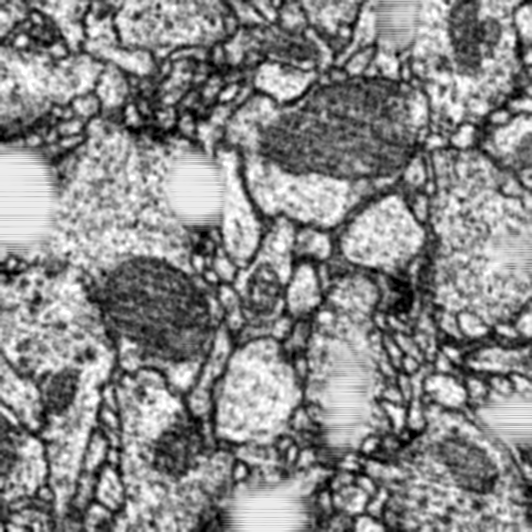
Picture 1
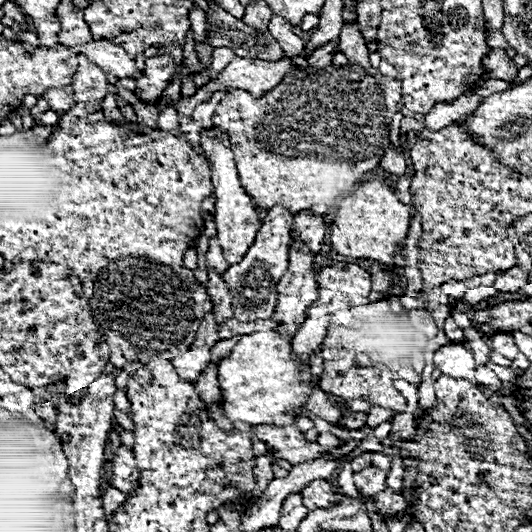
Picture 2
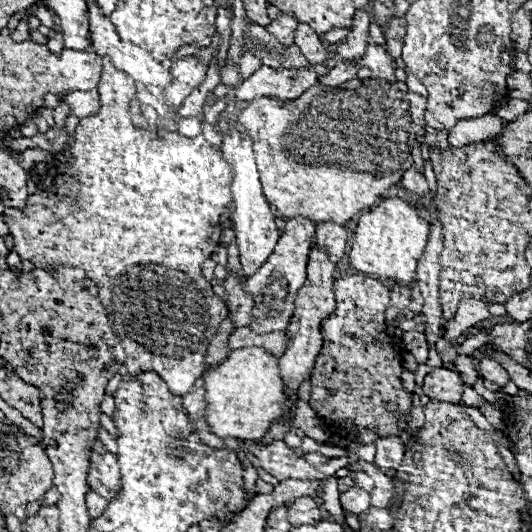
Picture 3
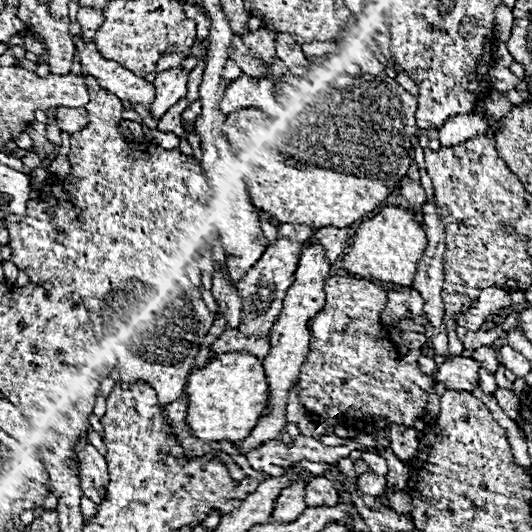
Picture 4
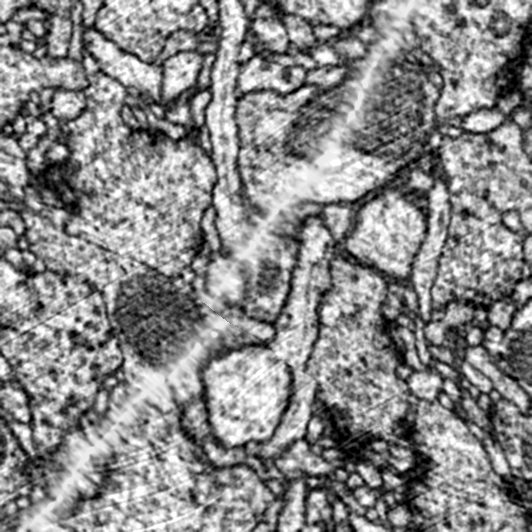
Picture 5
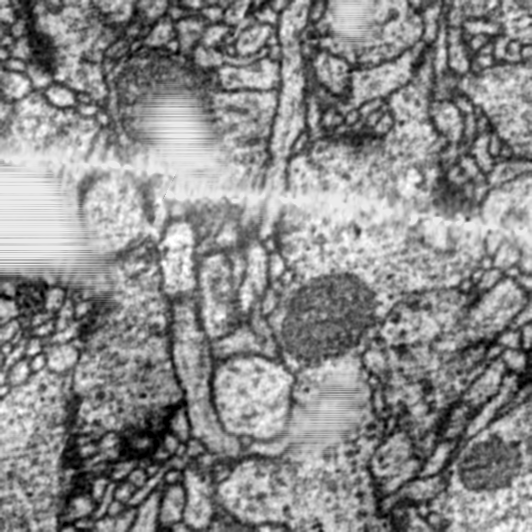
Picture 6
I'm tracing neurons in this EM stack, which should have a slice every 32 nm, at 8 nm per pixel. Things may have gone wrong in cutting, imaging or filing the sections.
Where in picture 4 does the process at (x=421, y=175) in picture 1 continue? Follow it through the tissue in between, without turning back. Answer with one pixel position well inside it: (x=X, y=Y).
(x=411, y=191)

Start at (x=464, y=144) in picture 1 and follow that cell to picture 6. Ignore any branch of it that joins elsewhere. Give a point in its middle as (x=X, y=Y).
(x=62, y=97)

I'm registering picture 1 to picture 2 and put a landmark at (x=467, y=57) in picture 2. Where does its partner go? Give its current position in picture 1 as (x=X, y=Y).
(x=498, y=73)

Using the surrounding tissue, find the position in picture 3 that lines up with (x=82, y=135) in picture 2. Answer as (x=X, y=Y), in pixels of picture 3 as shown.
(x=104, y=138)

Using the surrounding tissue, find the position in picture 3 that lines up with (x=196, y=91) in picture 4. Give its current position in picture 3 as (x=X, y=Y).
(x=217, y=78)

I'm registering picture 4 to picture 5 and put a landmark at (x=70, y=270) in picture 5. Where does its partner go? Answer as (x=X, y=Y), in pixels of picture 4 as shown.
(x=55, y=283)

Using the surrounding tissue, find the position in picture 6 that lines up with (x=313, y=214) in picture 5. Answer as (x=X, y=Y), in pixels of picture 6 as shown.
(x=181, y=219)

